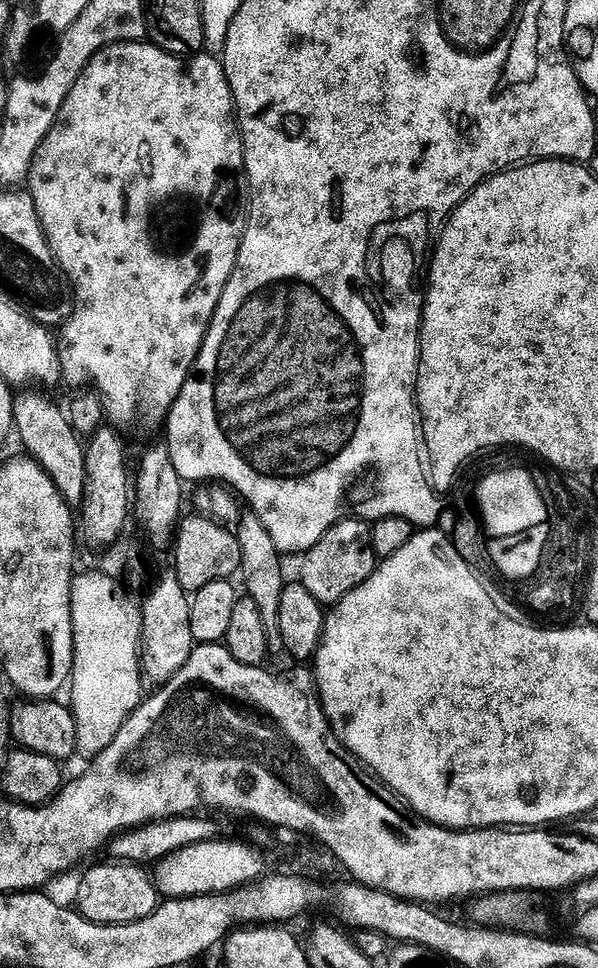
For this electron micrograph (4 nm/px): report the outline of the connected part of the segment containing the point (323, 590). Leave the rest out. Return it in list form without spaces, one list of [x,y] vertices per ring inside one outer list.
[[[359,518],[351,519],[341,519],[311,550],[303,553],[298,580],[310,594],[314,594],[319,604],[334,606],[376,572],[378,561],[372,545],[371,527]]]

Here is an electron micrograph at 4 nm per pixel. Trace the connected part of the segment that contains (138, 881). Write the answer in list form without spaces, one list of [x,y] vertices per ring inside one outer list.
[[[123,862],[92,869],[80,876],[81,890],[78,911],[84,919],[95,924],[133,924],[145,920],[158,907],[158,889],[153,877],[143,867]]]

